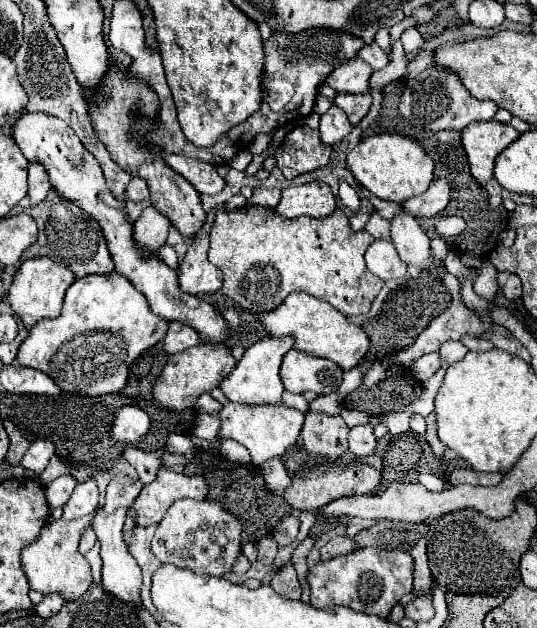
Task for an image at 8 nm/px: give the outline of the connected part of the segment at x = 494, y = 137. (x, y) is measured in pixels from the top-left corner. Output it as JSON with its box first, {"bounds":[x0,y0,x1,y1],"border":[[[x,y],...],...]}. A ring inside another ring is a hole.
{"bounds":[461,120,519,184],"border":[[[495,120],[473,122],[461,132],[463,148],[471,166],[471,174],[479,184],[485,184],[493,176],[495,158],[519,138],[519,132],[511,124]]]}

